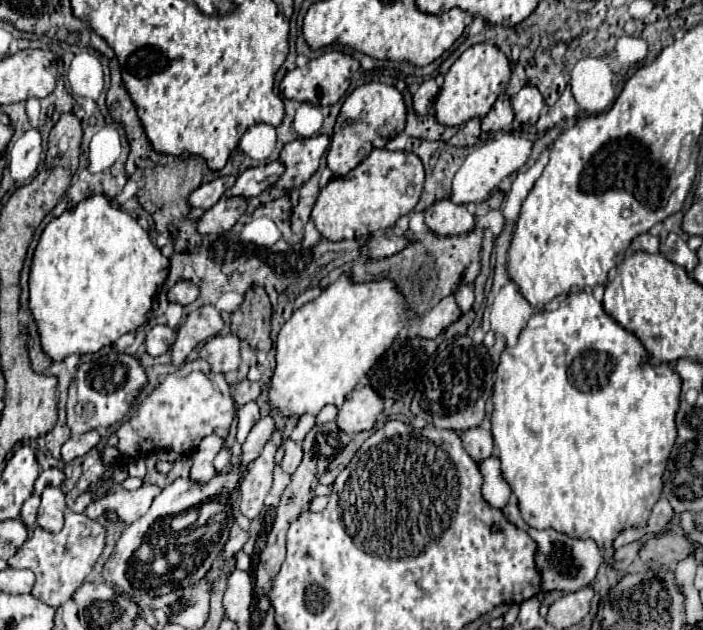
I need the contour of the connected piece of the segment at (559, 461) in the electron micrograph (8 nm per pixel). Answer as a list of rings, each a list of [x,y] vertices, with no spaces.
[[[590,291],[568,295],[556,309],[538,311],[528,321],[528,327],[520,333],[514,347],[506,347],[500,365],[496,369],[494,383],[494,411],[492,411],[492,435],[494,445],[500,451],[500,463],[504,479],[510,483],[524,521],[534,529],[556,529],[574,539],[594,539],[600,549],[610,549],[614,539],[630,527],[644,527],[654,503],[662,493],[662,475],[668,465],[668,455],[672,453],[672,443],[676,443],[676,411],[680,405],[680,375],[668,363],[652,365],[644,345],[636,335],[620,327],[604,309],[602,303],[594,299]]]

